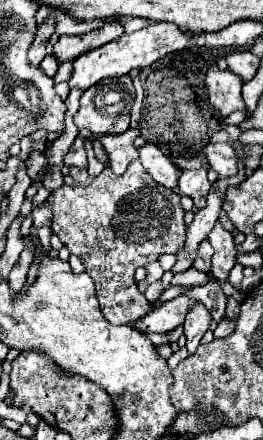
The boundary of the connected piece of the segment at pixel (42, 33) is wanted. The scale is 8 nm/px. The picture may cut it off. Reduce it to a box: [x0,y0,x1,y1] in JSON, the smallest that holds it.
[28,19,54,67]

